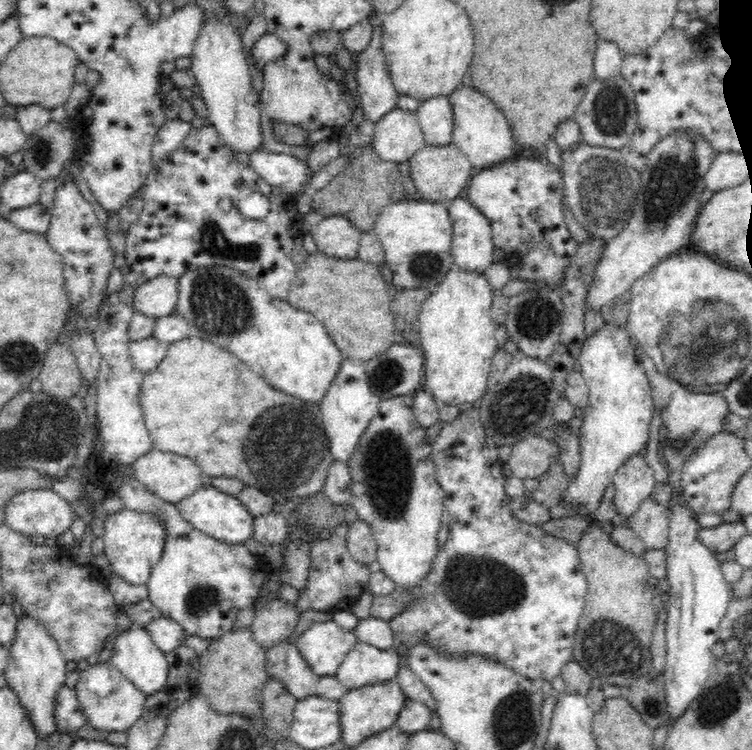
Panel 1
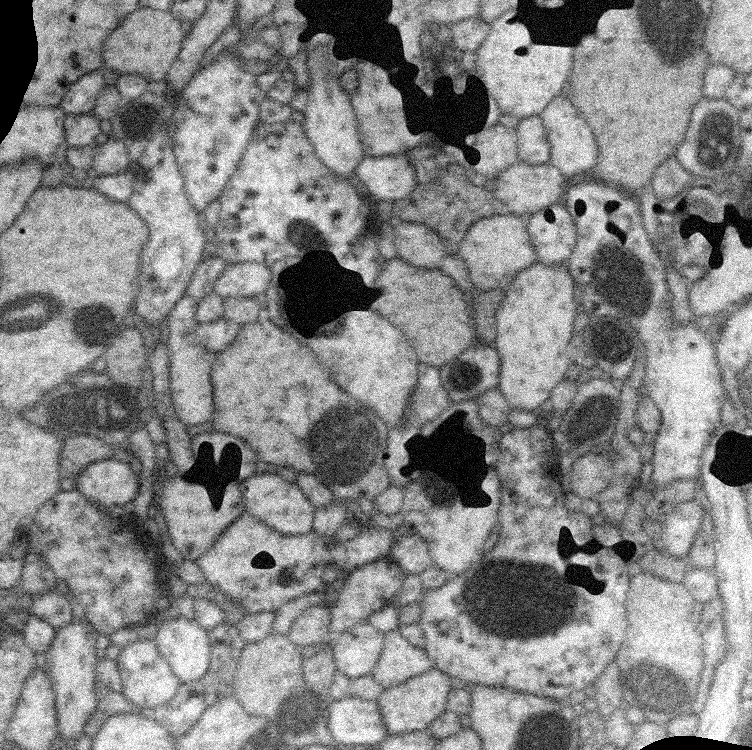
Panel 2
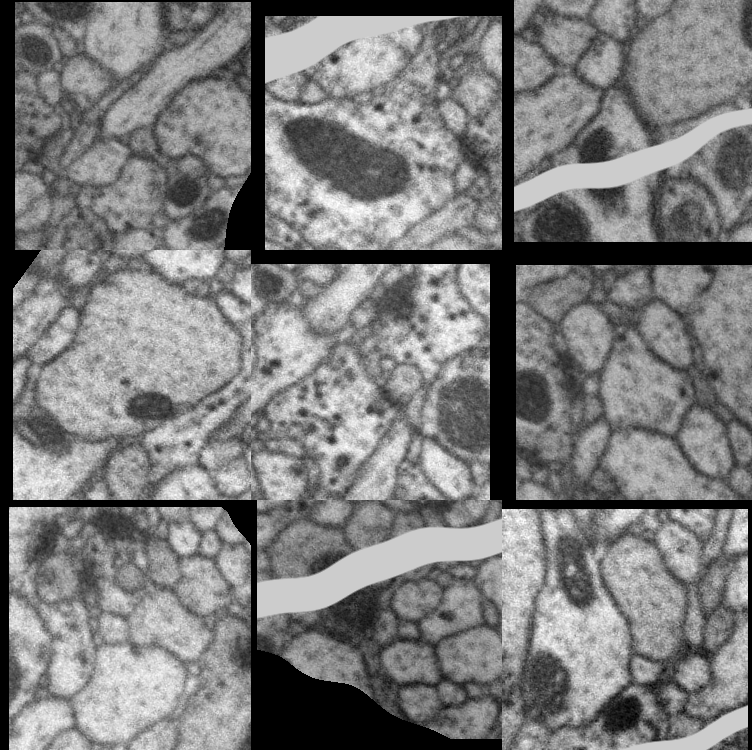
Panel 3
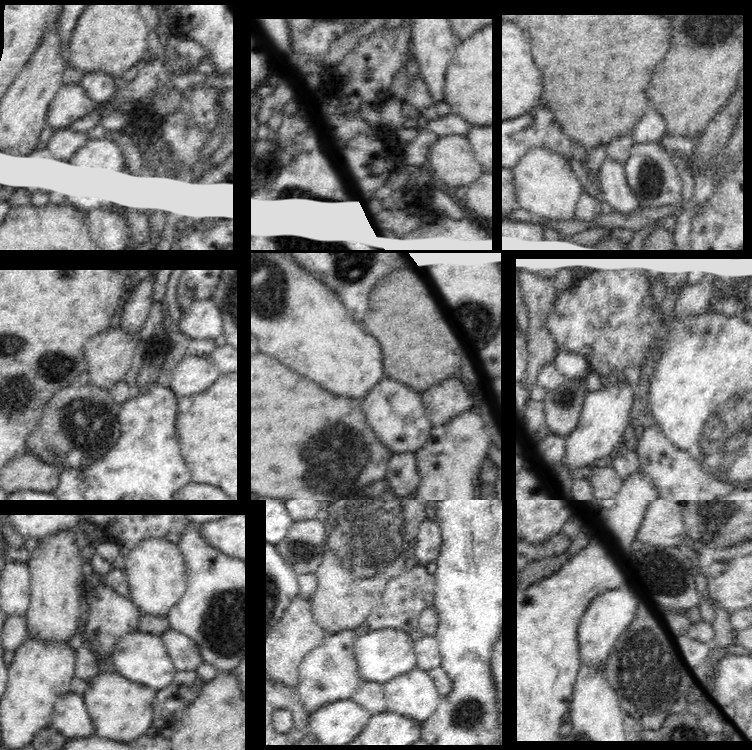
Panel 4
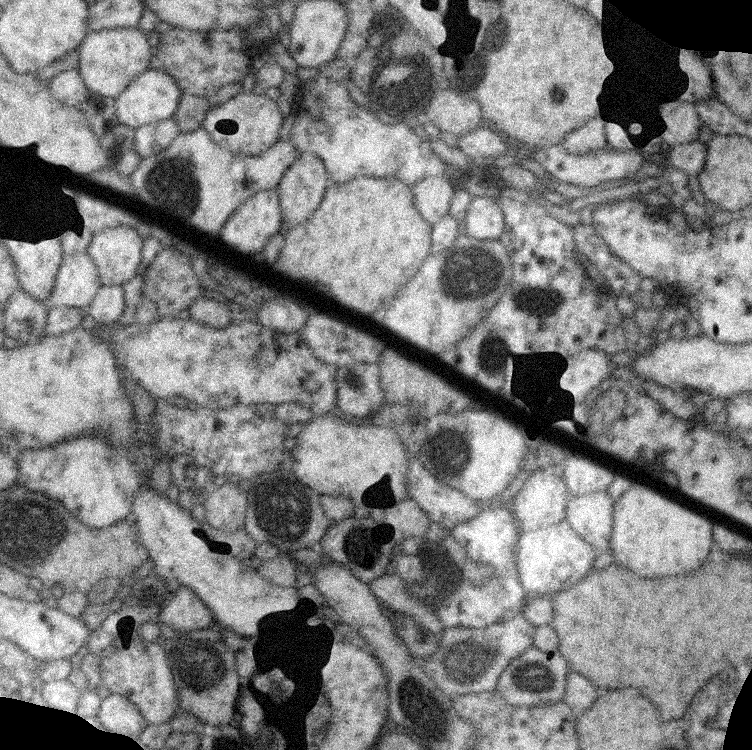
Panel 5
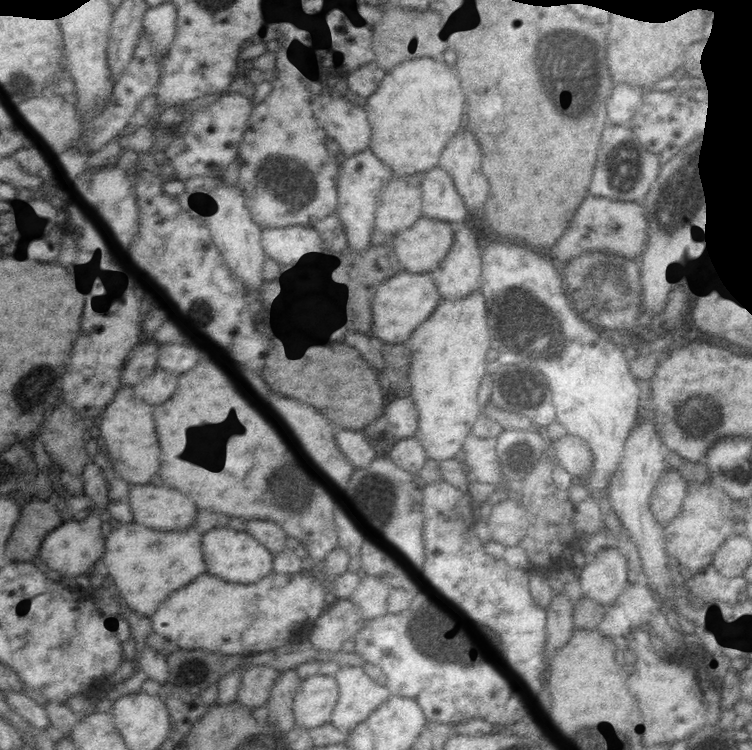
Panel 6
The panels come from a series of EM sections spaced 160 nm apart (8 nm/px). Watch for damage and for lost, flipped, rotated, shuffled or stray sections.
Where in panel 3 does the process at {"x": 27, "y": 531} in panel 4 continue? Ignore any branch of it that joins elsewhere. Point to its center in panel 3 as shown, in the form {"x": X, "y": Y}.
{"x": 589, "y": 333}

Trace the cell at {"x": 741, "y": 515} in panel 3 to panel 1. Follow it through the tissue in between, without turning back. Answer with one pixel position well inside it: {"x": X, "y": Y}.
{"x": 379, "y": 96}

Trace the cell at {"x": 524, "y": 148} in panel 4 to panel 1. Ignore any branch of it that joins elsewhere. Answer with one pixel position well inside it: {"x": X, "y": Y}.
{"x": 435, "y": 116}

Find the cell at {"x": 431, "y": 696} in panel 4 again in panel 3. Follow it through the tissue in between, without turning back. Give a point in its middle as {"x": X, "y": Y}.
{"x": 461, "y": 610}

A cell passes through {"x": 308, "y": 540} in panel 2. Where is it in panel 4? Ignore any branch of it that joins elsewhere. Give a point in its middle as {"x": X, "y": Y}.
{"x": 228, "y": 607}

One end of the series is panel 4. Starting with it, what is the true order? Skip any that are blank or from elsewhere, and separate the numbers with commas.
4, 5, 1, 2, 6, 3

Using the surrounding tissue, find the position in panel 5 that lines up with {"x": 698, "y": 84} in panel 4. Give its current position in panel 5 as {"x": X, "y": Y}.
{"x": 611, "y": 732}

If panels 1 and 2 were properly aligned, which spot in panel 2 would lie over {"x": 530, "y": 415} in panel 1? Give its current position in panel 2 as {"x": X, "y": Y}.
{"x": 593, "y": 436}

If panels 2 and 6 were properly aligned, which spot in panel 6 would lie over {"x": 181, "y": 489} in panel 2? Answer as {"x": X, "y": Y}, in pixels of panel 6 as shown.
{"x": 125, "y": 551}

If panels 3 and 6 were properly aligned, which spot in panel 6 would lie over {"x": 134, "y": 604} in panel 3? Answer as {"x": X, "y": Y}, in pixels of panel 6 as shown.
{"x": 370, "y": 46}

